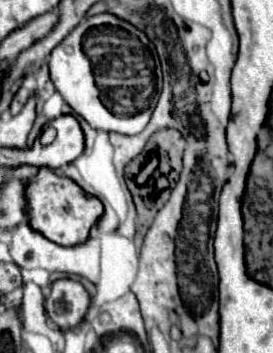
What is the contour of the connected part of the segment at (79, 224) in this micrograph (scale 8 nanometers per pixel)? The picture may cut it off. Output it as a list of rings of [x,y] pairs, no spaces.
[[[39,168],[35,176],[25,182],[25,212],[29,216],[29,226],[43,234],[47,240],[61,246],[75,246],[85,242],[89,228],[103,214],[103,204],[95,196],[87,196],[73,180],[57,176],[49,168]]]

